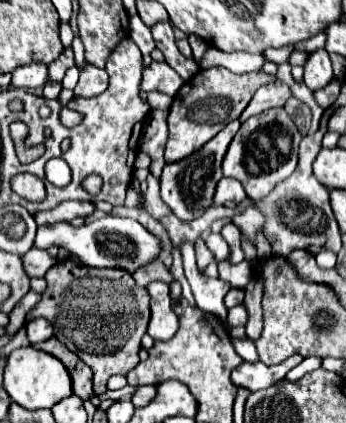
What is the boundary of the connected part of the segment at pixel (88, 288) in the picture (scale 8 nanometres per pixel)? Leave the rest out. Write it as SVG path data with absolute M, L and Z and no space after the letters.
M62 260L46 272L46 290L42 300L30 310L28 320L46 318L54 326L54 336L74 350L94 372L94 392L106 392L106 382L114 374L128 374L138 364L140 340L150 320L150 296L136 286L124 268L76 266Z

